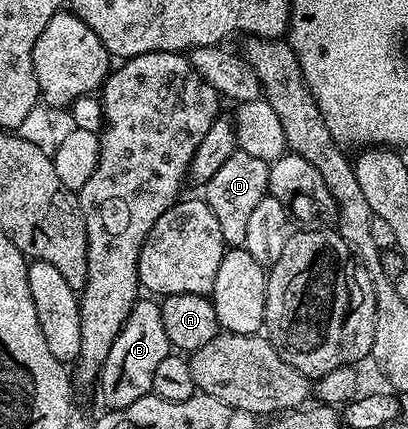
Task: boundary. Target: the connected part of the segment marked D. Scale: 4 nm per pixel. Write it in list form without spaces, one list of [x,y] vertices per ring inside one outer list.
[[[235,151],[221,168],[214,173],[202,188],[202,199],[210,206],[214,218],[218,218],[218,226],[222,226],[222,238],[228,248],[243,248],[246,242],[246,225],[250,223],[250,213],[258,207],[258,202],[269,195],[268,179],[270,178],[269,161],[254,158],[254,154]]]

